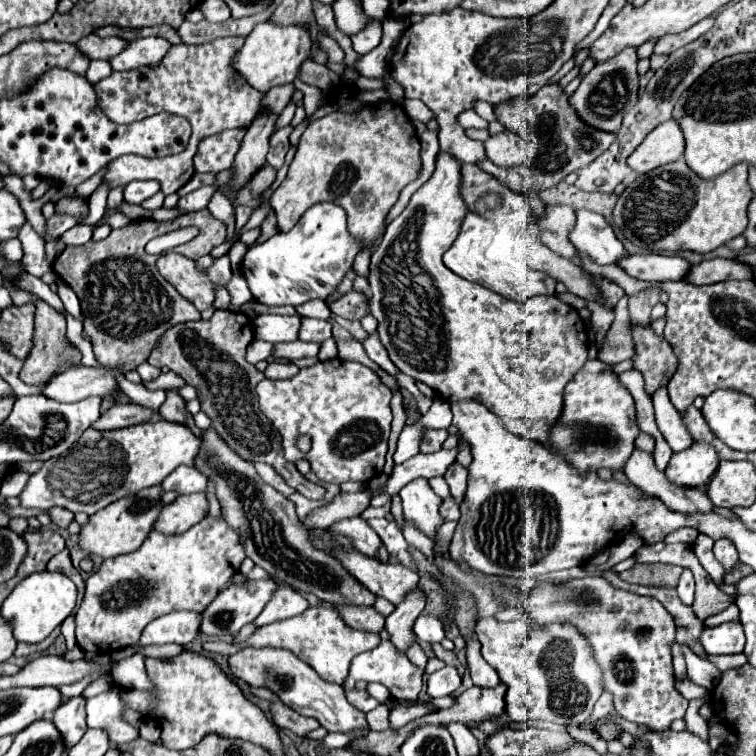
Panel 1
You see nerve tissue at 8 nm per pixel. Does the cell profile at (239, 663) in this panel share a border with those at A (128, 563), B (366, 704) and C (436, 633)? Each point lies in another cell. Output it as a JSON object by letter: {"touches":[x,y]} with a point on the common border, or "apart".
{"A":"apart","B":{"touches":[351,703]},"C":"apart"}

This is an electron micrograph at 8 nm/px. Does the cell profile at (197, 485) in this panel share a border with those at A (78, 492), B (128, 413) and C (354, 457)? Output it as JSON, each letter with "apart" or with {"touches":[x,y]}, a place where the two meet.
{"A":{"touches":[174,469]},"B":"apart","C":"apart"}

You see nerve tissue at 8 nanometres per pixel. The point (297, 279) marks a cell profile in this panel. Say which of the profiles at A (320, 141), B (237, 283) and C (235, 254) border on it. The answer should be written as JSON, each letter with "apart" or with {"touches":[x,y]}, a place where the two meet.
{"A":{"touches":[346,220]},"B":{"touches":[247,284]},"C":{"touches":[243,258]}}

